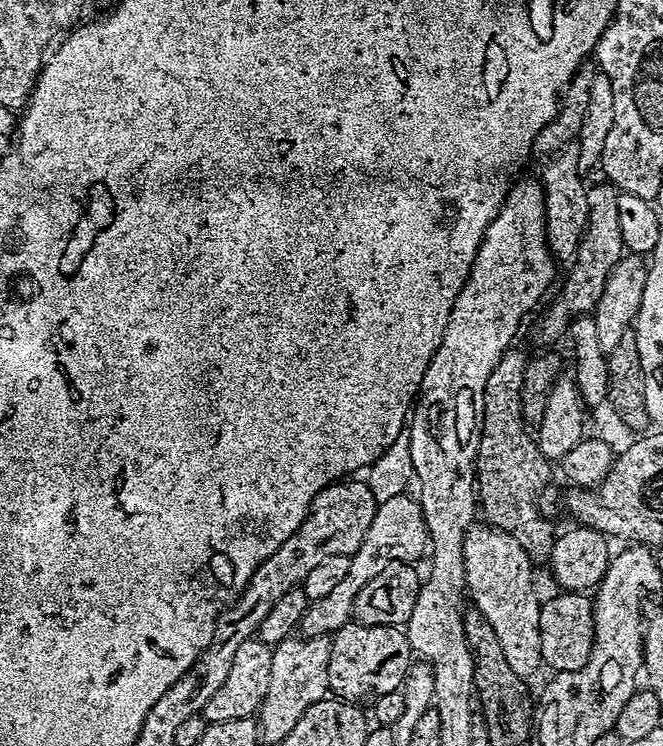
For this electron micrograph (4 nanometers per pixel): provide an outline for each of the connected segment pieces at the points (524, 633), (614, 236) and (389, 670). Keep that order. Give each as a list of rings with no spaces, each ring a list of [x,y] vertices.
[[[474,524],[470,527],[466,532],[466,537],[462,544],[463,546],[463,560],[465,562],[465,578],[466,578],[466,590],[470,599],[470,596],[473,600],[471,602],[473,607],[481,613],[483,618],[490,624],[492,627],[494,634],[496,635],[499,645],[503,651],[503,655],[505,655],[505,659],[510,666],[510,670],[516,672],[516,674],[523,678],[530,678],[539,667],[541,668],[543,660],[541,658],[541,634],[540,634],[540,605],[541,601],[539,599],[536,600],[536,596],[534,594],[534,584],[532,582],[532,558],[529,556],[528,552],[525,551],[523,546],[508,532],[502,532],[500,529],[495,529],[489,525]]]
[[[599,182],[591,185],[586,194],[588,221],[580,239],[575,260],[571,261],[568,277],[556,296],[556,301],[545,310],[536,324],[536,340],[540,346],[552,346],[555,340],[564,340],[568,327],[577,316],[592,314],[602,298],[607,279],[610,278],[619,260],[626,255],[622,242],[622,229],[618,223],[618,198],[620,192],[613,184]]]
[[[349,622],[337,630],[331,642],[328,691],[333,697],[349,702],[373,702],[384,694],[397,691],[414,663],[414,653],[400,628]]]

